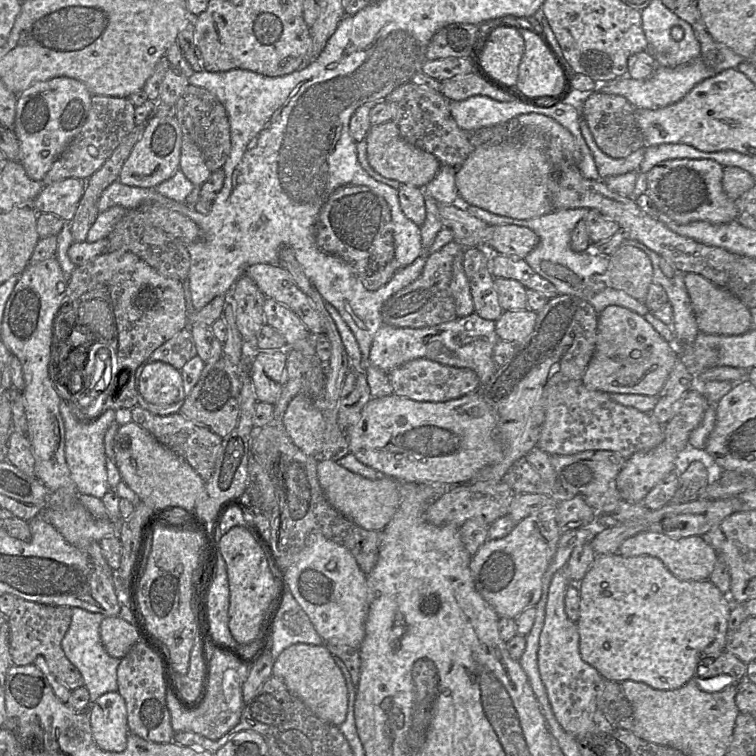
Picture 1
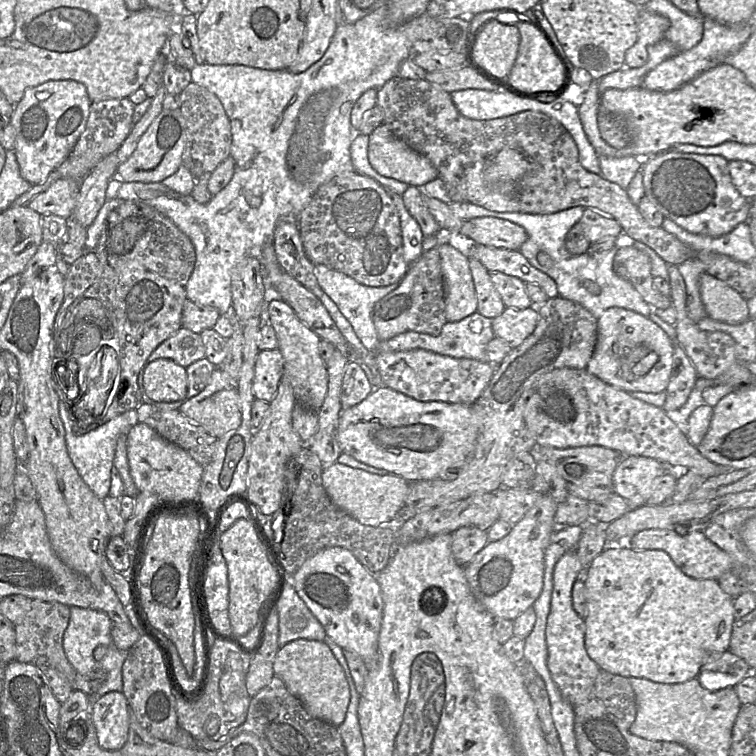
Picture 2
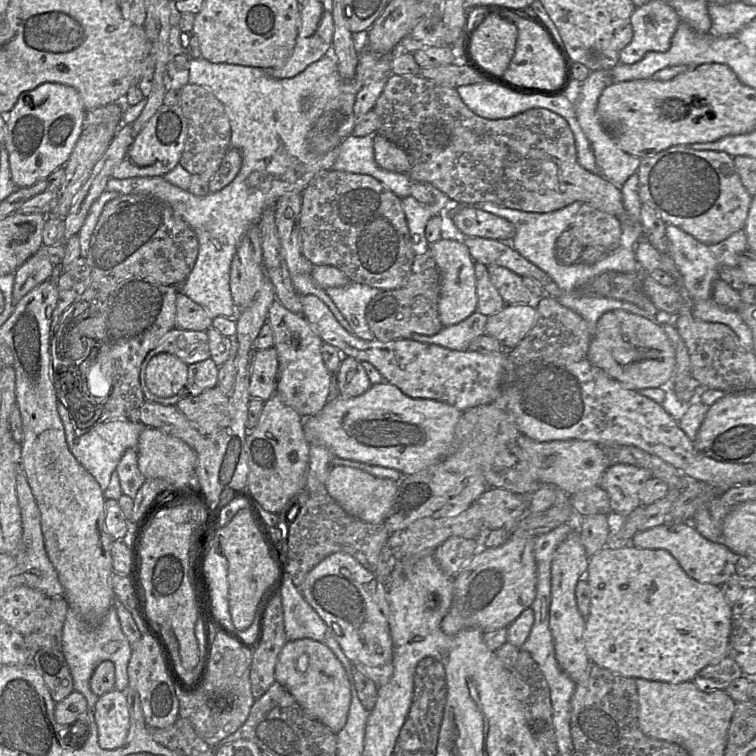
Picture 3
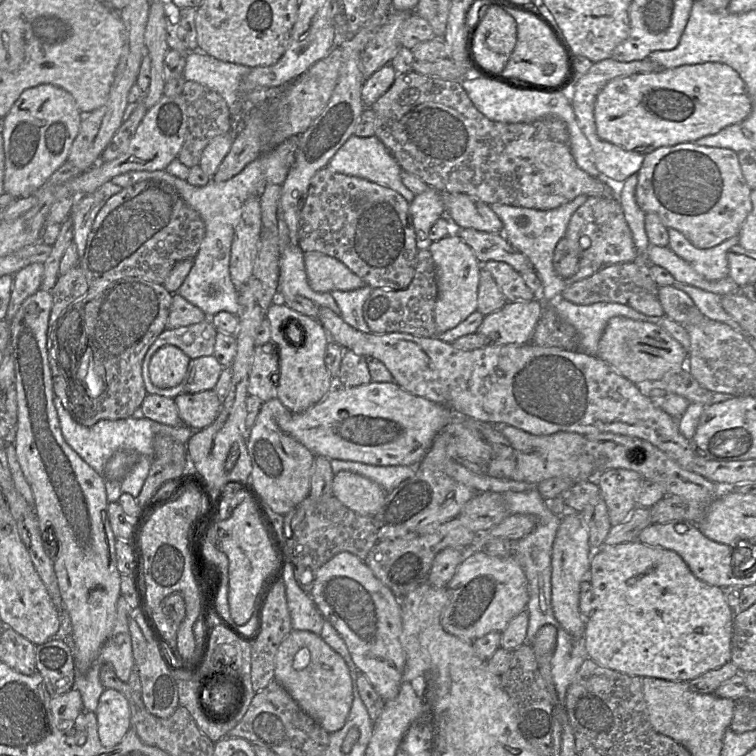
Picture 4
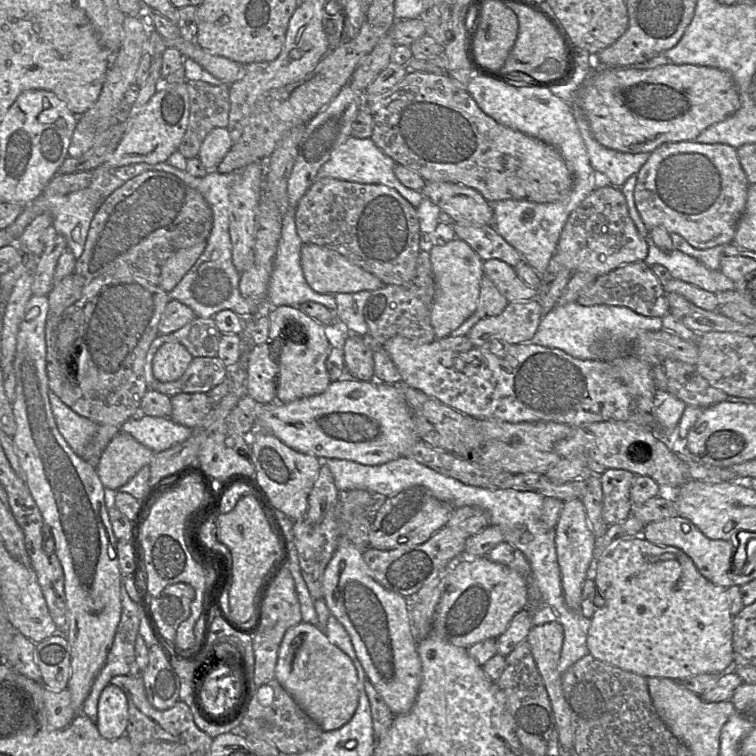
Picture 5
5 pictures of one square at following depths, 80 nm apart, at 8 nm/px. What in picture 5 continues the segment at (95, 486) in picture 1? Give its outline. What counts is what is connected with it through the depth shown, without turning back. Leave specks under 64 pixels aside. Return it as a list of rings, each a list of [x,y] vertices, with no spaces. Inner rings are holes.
[[[51,391],[49,401],[60,434],[70,448],[82,457],[99,426],[75,413]],[[146,415],[140,420],[129,418],[121,425],[120,431],[130,434],[154,454],[185,441],[191,434],[190,428],[177,424],[170,418]]]

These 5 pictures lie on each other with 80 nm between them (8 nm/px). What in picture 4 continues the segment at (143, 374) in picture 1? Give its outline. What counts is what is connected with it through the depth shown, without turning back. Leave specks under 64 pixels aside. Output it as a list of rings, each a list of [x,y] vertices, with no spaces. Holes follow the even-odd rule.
[[[165,345],[154,353],[149,364],[149,377],[159,389],[179,385],[188,370],[190,358],[178,347]]]

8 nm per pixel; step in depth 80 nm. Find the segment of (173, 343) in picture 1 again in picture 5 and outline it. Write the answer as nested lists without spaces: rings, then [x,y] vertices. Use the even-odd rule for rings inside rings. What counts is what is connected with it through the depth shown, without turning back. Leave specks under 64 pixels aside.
[[[194,318],[173,333],[158,335],[150,345],[147,355],[154,355],[164,343],[178,342],[193,357],[216,357],[221,336],[213,318]]]

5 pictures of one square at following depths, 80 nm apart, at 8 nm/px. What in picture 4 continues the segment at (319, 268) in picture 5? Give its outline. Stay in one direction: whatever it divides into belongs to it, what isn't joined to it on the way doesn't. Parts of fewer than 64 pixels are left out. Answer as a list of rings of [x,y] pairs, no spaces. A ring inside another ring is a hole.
[[[305,252],[304,264],[308,284],[315,292],[350,291],[366,286],[345,264],[323,253]]]

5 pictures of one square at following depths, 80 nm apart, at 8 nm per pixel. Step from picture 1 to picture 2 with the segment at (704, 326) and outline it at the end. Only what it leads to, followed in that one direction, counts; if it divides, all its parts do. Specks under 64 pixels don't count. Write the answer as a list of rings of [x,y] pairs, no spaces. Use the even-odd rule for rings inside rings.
[[[704,273],[700,277],[700,295],[706,316],[713,320],[738,325],[750,318],[747,300],[709,274]]]

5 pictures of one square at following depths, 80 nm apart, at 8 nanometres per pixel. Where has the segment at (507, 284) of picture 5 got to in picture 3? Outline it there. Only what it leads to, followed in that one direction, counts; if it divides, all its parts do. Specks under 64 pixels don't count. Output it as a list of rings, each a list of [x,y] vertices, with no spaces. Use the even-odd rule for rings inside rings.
[[[487,266],[493,285],[506,304],[533,304],[536,299],[520,275],[501,266]]]

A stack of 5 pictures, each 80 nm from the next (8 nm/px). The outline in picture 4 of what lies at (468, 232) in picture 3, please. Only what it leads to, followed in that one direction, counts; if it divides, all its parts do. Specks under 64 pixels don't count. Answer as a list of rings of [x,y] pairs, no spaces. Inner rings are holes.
[[[440,192],[445,212],[459,228],[472,228],[488,233],[502,233],[502,220],[491,206],[476,197],[463,193]]]

